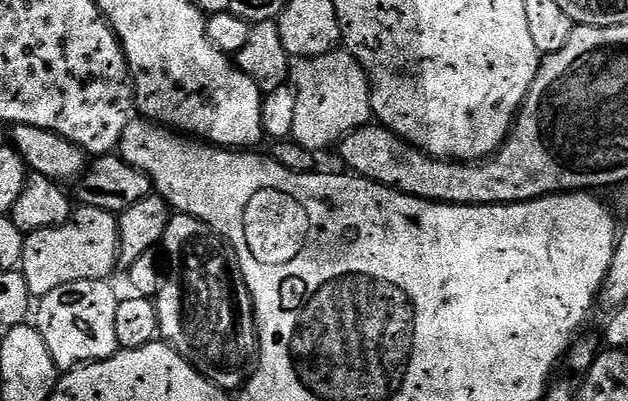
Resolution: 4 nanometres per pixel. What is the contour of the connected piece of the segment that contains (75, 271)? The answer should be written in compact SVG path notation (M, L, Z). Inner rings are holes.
M91 205L79 208L65 225L26 234L20 271L28 279L31 298L41 299L64 283L105 281L113 278L118 264L118 217Z

